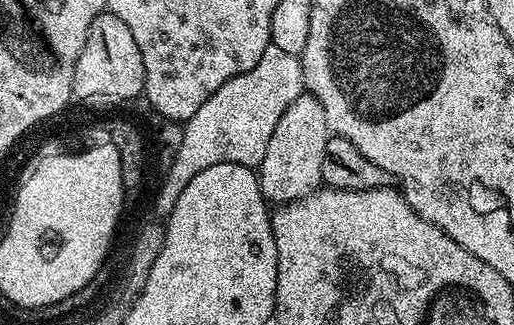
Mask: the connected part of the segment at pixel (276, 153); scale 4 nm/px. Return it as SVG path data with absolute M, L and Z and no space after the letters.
M307 93L299 95L290 105L290 109L286 109L286 113L282 113L278 125L274 125L274 133L270 133L270 145L266 145L266 157L262 157L258 168L260 188L269 204L293 203L295 199L309 195L311 191L315 191L321 186L324 178L322 165L328 138L330 138L330 132L322 105L313 95Z

